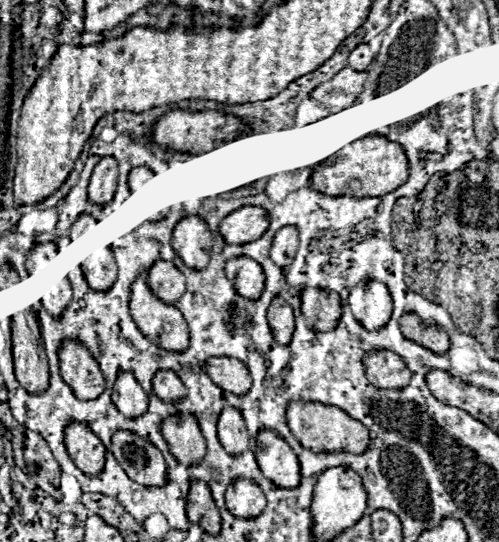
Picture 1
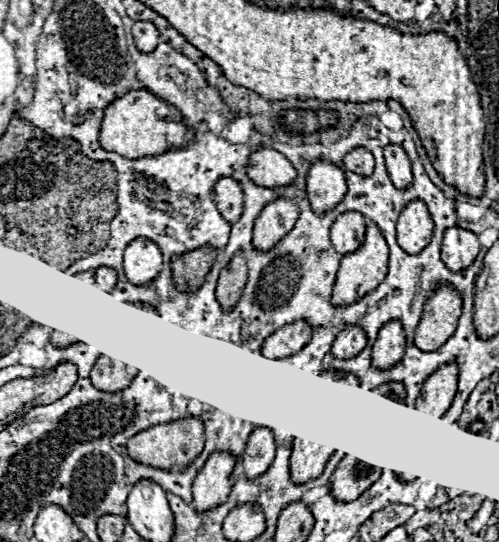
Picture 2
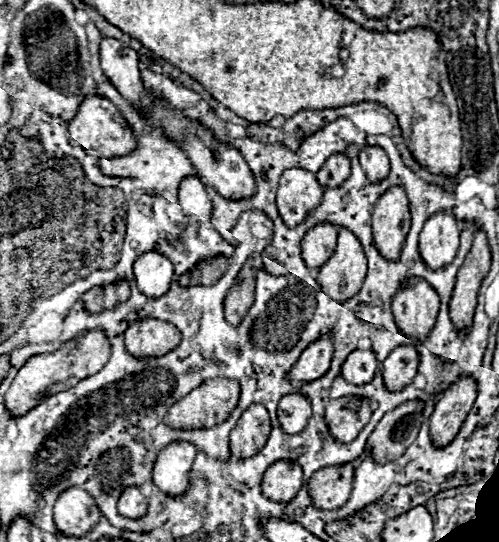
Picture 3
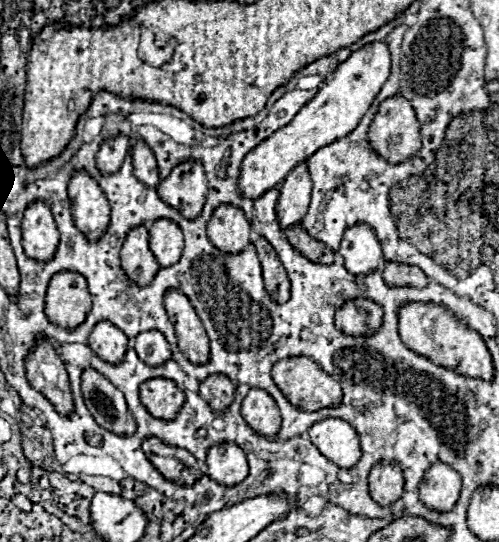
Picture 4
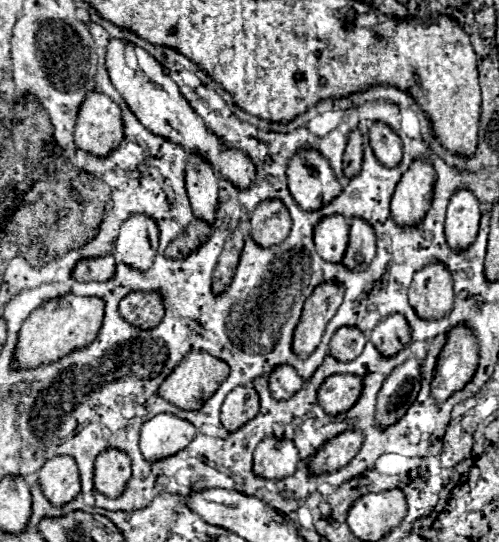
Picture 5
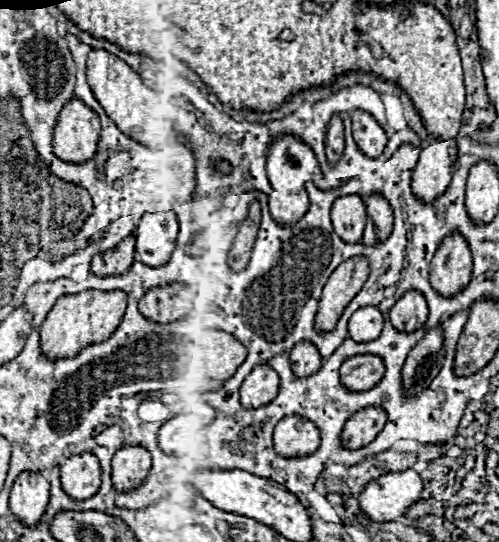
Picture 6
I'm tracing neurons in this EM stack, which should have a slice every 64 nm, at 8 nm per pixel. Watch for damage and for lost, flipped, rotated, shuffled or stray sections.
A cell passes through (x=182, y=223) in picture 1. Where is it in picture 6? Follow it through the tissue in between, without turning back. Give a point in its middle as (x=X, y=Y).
(x=294, y=171)

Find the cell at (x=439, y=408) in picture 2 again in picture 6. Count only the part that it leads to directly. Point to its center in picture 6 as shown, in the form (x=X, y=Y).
(x=483, y=336)

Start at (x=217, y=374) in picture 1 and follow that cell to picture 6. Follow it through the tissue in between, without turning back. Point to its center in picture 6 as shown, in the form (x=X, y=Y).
(x=346, y=283)

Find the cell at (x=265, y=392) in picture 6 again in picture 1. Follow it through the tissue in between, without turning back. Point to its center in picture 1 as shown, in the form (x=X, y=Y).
(x=279, y=463)

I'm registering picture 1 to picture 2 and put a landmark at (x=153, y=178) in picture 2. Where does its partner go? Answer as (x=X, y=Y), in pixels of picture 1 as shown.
(x=360, y=213)

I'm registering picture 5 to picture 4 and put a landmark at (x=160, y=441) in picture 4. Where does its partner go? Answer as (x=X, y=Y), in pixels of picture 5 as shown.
(x=338, y=441)

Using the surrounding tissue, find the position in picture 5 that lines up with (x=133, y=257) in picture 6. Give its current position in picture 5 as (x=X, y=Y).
(x=116, y=254)

